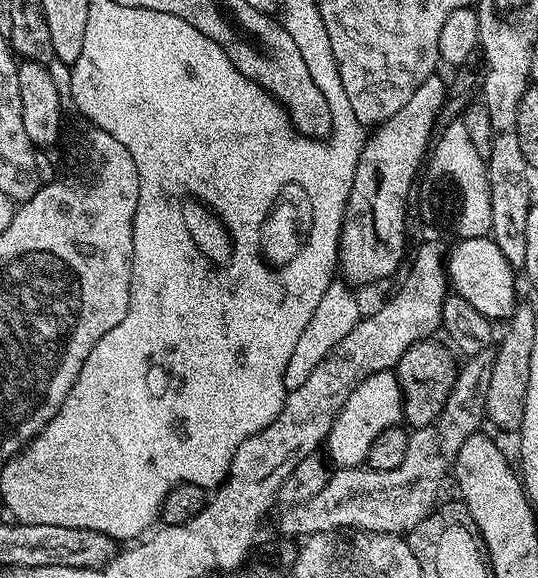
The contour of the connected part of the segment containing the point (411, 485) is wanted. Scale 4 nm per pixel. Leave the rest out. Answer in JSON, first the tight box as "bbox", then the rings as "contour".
{"bbox":[280,346,495,538],"contour":[[[488,346],[468,357],[458,367],[453,390],[435,422],[409,434],[404,461],[397,470],[373,471],[366,466],[338,468],[312,498],[284,507],[280,530],[289,536],[305,538],[313,533],[354,530],[404,535],[417,527],[437,504],[443,478],[454,467],[457,451],[465,439],[480,431],[486,421],[490,379],[495,348]]]}

